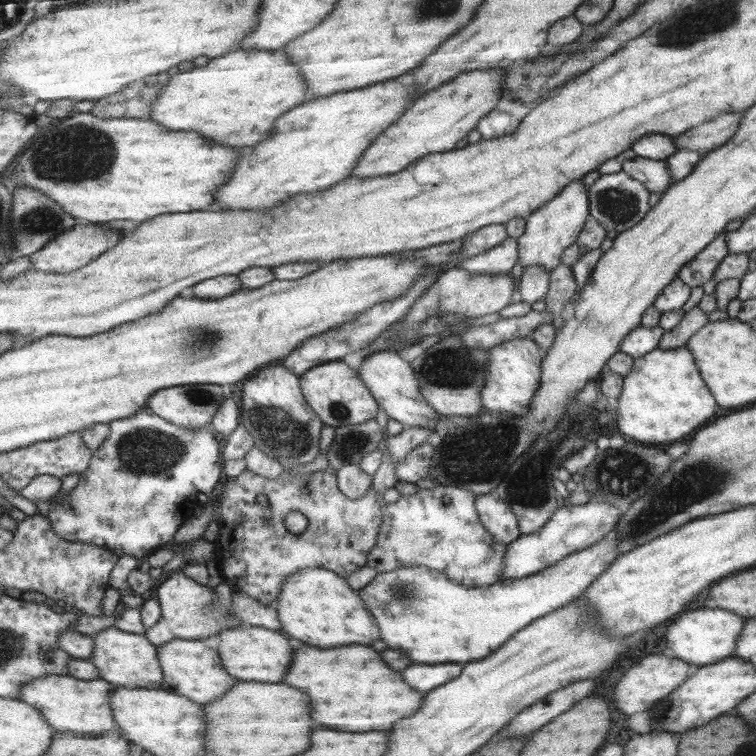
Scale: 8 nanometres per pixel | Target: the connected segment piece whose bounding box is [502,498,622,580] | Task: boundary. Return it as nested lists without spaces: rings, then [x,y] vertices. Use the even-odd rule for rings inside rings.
[[[598,498],[583,505],[560,505],[541,529],[534,533],[521,534],[518,539],[508,544],[502,580],[526,578],[530,574],[538,574],[569,554],[594,545],[608,534],[612,534],[620,514],[622,514],[620,508],[606,504],[606,502],[598,502]]]

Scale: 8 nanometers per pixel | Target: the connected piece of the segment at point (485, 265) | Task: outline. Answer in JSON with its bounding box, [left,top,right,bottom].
[460,236,518,274]

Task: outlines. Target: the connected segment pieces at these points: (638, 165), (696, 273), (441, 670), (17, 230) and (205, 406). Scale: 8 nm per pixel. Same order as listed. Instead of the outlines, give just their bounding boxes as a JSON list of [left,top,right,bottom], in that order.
[[622,155,672,193],[678,232,728,287],[404,663,464,692],[12,186,87,256],[150,384,224,428]]

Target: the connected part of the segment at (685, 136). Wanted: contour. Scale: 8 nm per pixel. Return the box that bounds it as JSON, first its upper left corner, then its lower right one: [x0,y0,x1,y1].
[674,112,744,153]

